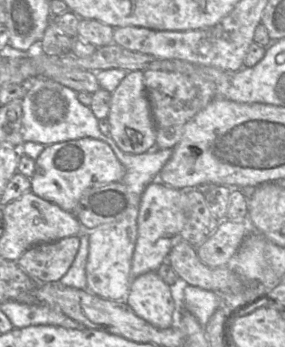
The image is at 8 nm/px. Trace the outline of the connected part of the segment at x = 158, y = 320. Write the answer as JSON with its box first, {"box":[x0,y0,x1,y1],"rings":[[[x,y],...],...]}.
{"box":[125,271,177,329],"rings":[[[156,271],[133,279],[125,302],[136,315],[157,328],[166,329],[176,323],[177,306],[172,287]]]}

